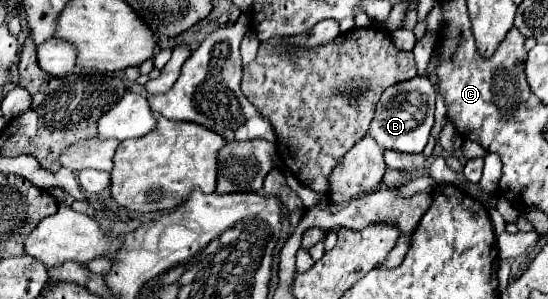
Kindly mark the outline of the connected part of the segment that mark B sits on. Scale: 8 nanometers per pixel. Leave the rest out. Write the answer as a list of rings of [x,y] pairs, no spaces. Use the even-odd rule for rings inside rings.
[[[427,75],[397,83],[383,91],[381,101],[377,103],[375,119],[369,129],[369,137],[373,137],[383,149],[395,149],[401,153],[421,153],[431,135],[433,113],[435,113],[435,87]]]

